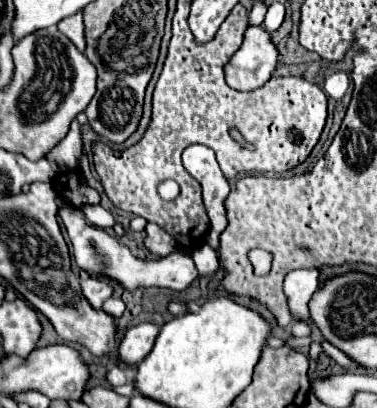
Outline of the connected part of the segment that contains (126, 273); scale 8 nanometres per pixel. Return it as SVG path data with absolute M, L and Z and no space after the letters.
M63 208L61 220L67 228L69 238L71 238L73 256L75 256L77 266L81 270L89 272L91 276L105 276L109 280L115 280L129 292L133 292L137 288L151 288L151 286L163 286L163 288L171 288L171 290L179 292L179 290L185 290L197 278L197 268L195 268L193 260L185 254L173 252L173 254L163 256L163 258L141 260L141 258L133 256L127 246L123 246L113 236L109 236L103 228L95 228L95 226L87 224L81 210Z

